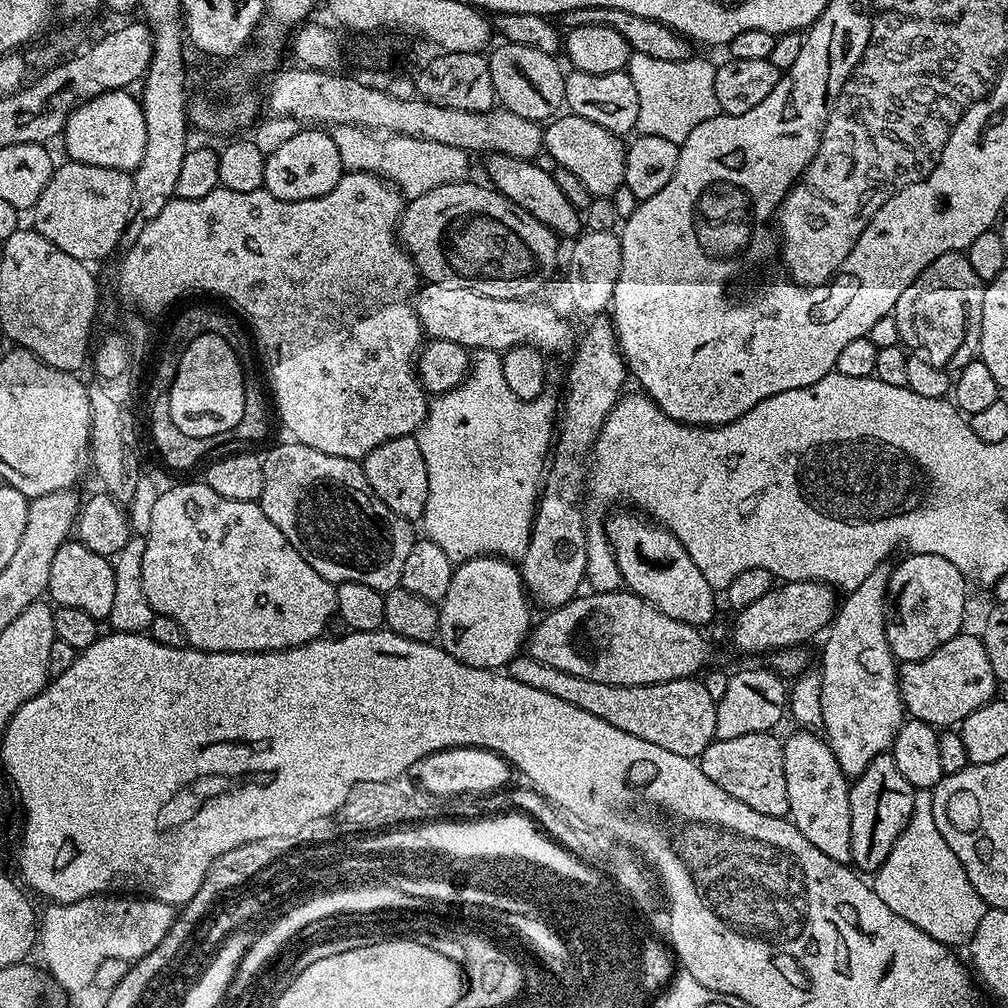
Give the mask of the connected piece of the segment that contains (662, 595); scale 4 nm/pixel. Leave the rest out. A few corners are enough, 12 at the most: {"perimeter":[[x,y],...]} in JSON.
{"perimeter":[[639,511],[602,527],[623,587],[666,618],[710,623],[717,593]]}

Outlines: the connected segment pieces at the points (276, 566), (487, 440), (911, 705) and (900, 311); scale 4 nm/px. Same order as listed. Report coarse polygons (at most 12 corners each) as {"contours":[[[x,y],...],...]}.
{"contours":[[[176,482],[142,590],[204,652],[281,652],[337,615],[257,501]],[[471,353],[415,433],[453,562],[524,559],[558,419]],[[968,630],[901,663],[911,719],[958,726],[998,692]],[[947,252],[902,290],[900,344],[952,374],[980,351],[985,281]]]}

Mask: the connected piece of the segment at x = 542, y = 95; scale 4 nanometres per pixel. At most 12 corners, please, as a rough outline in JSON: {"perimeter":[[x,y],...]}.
{"perimeter":[[500,42],[487,53],[499,107],[537,122],[565,107],[556,56]]}

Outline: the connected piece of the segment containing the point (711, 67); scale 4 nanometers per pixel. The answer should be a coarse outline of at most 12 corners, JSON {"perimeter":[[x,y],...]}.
{"perimeter":[[633,52],[642,136],[684,140],[721,115],[717,65]]}

